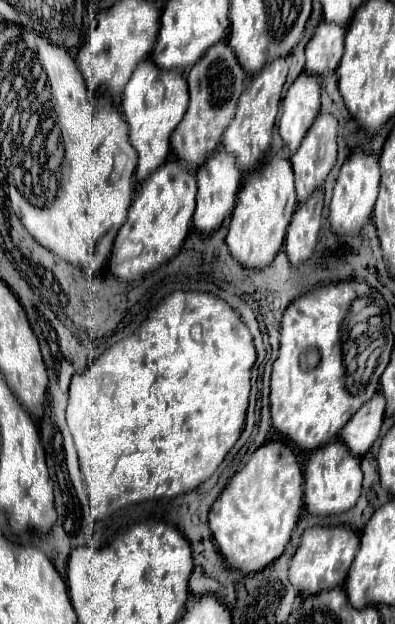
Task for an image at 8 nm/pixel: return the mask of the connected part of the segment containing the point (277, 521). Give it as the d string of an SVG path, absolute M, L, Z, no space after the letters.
M269 441L229 481L209 513L209 527L227 567L251 575L273 563L287 547L303 507L303 473L287 441Z

